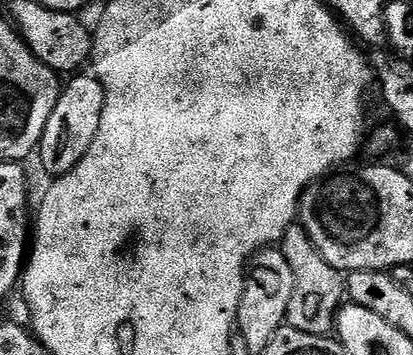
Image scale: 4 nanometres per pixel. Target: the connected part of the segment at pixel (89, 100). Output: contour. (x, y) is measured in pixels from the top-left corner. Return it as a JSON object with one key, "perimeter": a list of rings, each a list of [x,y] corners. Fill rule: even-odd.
{"perimeter":[[[75,74],[71,80],[62,85],[59,101],[45,126],[45,134],[40,140],[37,156],[43,159],[43,168],[48,172],[48,177],[58,178],[65,175],[93,146],[93,138],[97,138],[97,130],[101,126],[101,114],[107,105],[107,92],[96,80],[94,75]]]}

